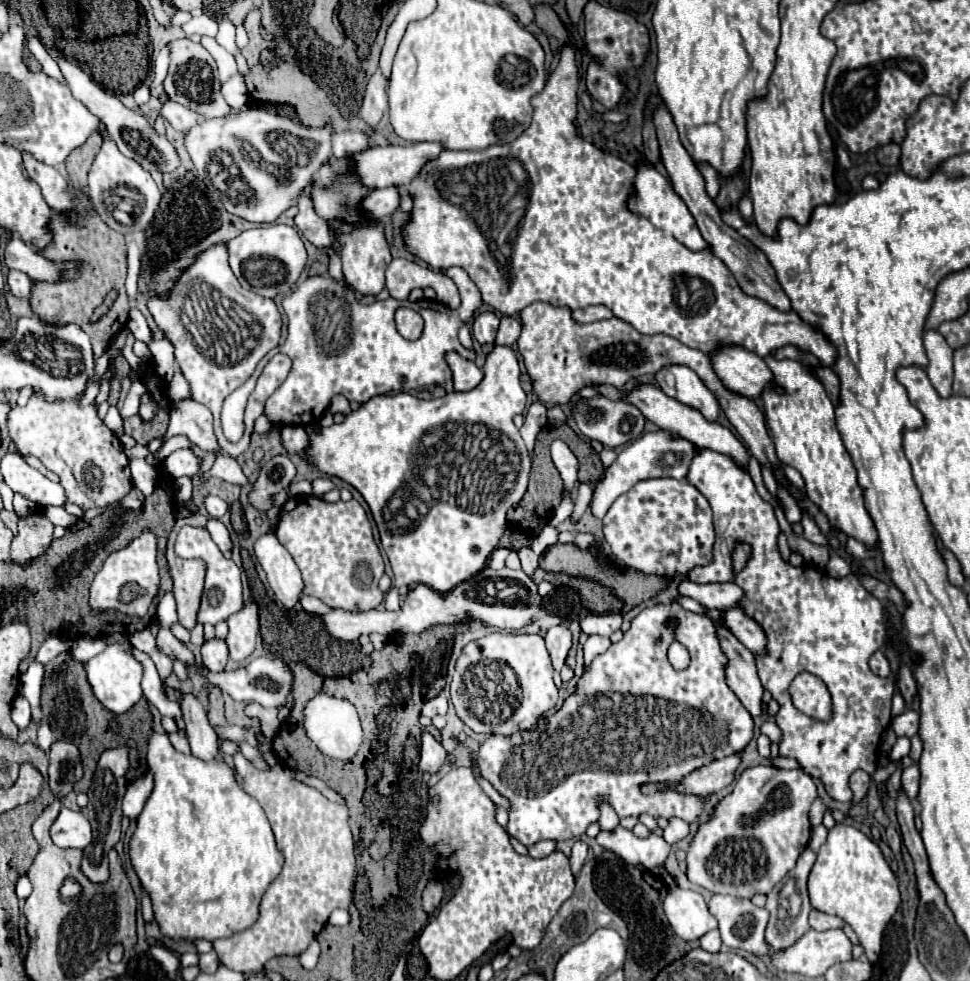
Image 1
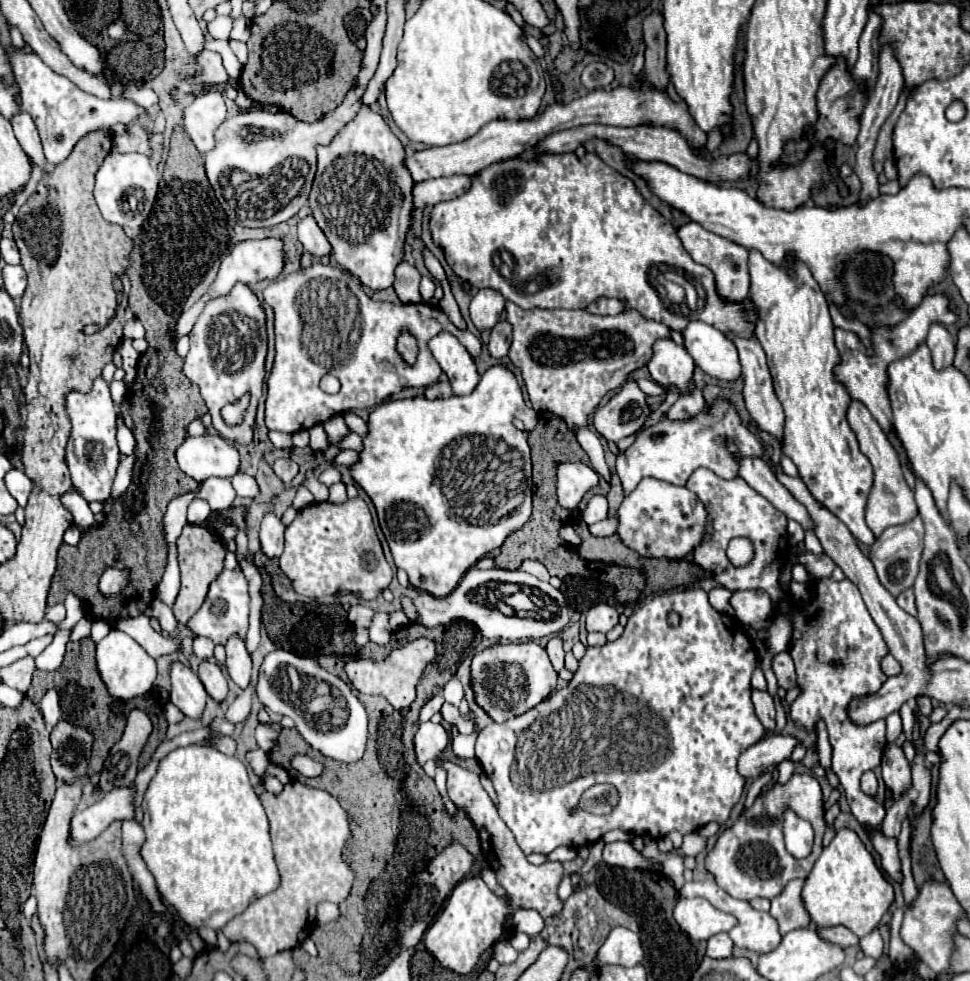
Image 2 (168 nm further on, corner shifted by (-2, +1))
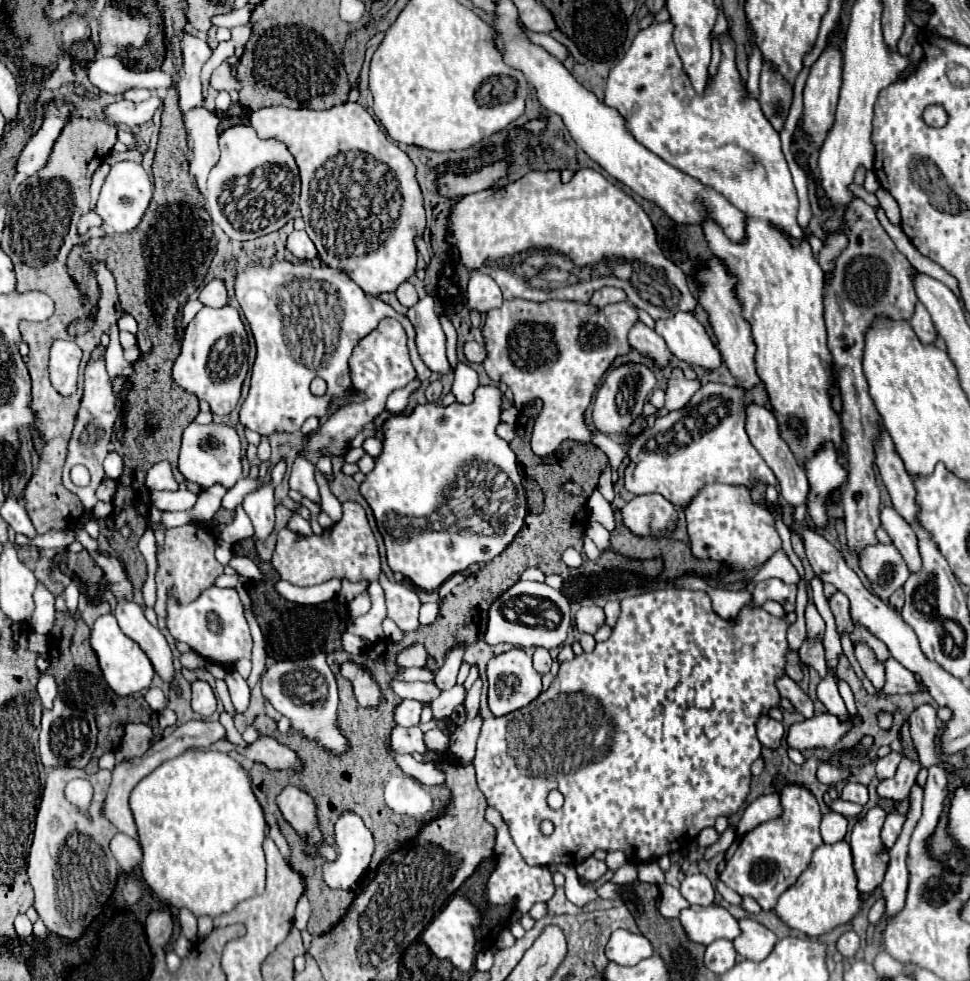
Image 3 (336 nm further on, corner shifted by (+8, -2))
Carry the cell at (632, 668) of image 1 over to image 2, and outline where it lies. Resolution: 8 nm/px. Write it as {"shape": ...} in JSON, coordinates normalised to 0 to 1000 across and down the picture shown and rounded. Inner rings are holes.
{"shape":[[[700,598],[667,608],[648,628],[648,634],[646,634],[642,646],[634,654],[626,654],[624,659],[615,659],[615,661],[609,661],[609,659],[605,661],[603,669],[597,673],[595,685],[591,687],[589,695],[585,697],[585,701],[572,703],[566,712],[562,712],[558,718],[547,722],[545,726],[541,726],[533,732],[527,732],[523,736],[516,736],[516,738],[508,736],[506,740],[502,740],[494,746],[494,752],[490,758],[492,775],[496,777],[498,787],[508,797],[508,803],[512,807],[514,832],[519,834],[519,838],[525,842],[525,846],[533,854],[533,860],[537,862],[537,866],[541,871],[549,871],[549,869],[566,871],[576,862],[601,864],[601,862],[607,862],[607,860],[620,856],[622,850],[628,846],[644,846],[651,850],[667,850],[673,856],[679,856],[694,846],[698,846],[706,852],[706,850],[712,850],[719,844],[727,842],[729,838],[745,840],[752,834],[756,822],[762,818],[766,803],[768,803],[768,793],[760,785],[760,773],[764,771],[764,767],[768,767],[772,760],[780,758],[789,750],[789,742],[785,740],[782,732],[778,730],[778,722],[774,716],[774,687],[776,687],[780,677],[782,677],[782,671],[780,671],[780,665],[778,665],[772,648],[768,646],[768,640],[764,640],[760,630],[754,630],[749,626],[739,624],[731,616],[729,603],[725,599]],[[690,624],[700,626],[700,638],[692,638],[688,634]],[[533,760],[543,760],[543,769],[541,769],[539,779],[533,773]],[[613,799],[632,799],[638,807],[636,822],[624,832],[607,830],[601,826],[595,826],[593,830],[589,830],[589,826],[595,822],[599,809]]]}

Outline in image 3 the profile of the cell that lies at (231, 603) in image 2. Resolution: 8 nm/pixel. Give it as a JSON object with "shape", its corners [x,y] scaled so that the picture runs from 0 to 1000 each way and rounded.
{"shape":[[[220,596],[209,602],[193,619],[174,617],[172,621],[172,641],[182,653],[197,657],[197,662],[213,672],[220,672],[228,678],[240,678],[248,670],[259,670],[259,645],[255,631],[251,627],[251,617],[242,600],[228,600]]]}

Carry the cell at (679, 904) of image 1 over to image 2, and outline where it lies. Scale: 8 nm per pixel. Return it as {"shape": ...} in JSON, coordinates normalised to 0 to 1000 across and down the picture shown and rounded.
{"shape":[[[702,915],[696,924],[696,938],[714,958],[731,958],[760,942],[758,934],[735,926],[727,915]]]}

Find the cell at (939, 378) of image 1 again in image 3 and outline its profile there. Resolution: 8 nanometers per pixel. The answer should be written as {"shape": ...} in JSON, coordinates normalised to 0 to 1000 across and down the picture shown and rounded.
{"shape":[[[949,309],[943,313],[943,319],[939,323],[939,333],[941,333],[943,341],[947,344],[947,348],[952,348],[952,352],[962,352],[964,350],[964,346],[966,346],[964,331],[960,327],[960,321],[956,319],[956,315]]]}

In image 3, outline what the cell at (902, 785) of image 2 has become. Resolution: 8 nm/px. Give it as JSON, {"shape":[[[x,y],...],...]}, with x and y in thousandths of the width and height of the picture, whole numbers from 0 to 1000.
{"shape":[[[916,768],[914,772],[910,772],[910,774],[904,774],[902,780],[902,790],[904,790],[904,794],[906,796],[910,796],[910,794],[916,794],[916,792],[921,792],[923,790],[923,786],[925,786],[925,782],[927,782],[927,776],[929,776],[931,772],[927,770],[927,768]]]}

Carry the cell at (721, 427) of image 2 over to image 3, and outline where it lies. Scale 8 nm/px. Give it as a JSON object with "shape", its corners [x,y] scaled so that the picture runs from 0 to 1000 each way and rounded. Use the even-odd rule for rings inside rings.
{"shape":[[[727,390],[700,419],[692,419],[677,425],[673,435],[663,437],[648,452],[648,474],[644,476],[642,494],[648,503],[681,503],[692,513],[706,517],[719,498],[727,492],[752,492],[778,496],[782,490],[799,494],[799,486],[791,478],[785,462],[774,454],[768,441],[768,413],[780,409],[795,417],[787,392],[768,401],[762,394],[749,394],[743,390]],[[706,427],[719,427],[716,435],[708,435]],[[700,431],[700,448],[698,435]],[[700,456],[700,458],[698,458]]]}

